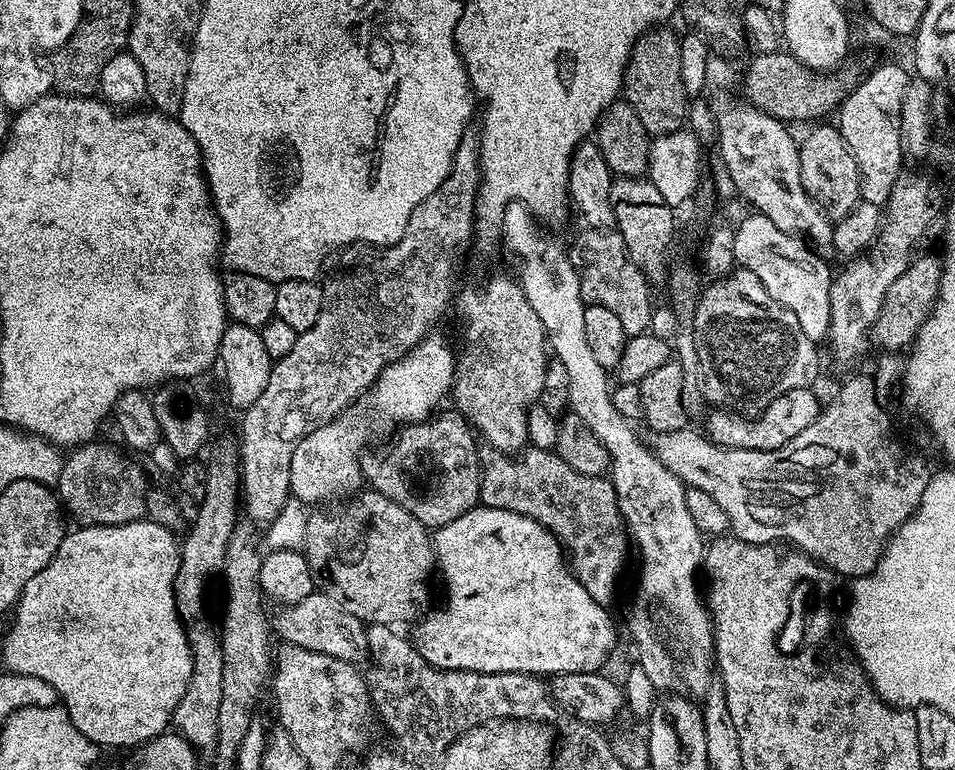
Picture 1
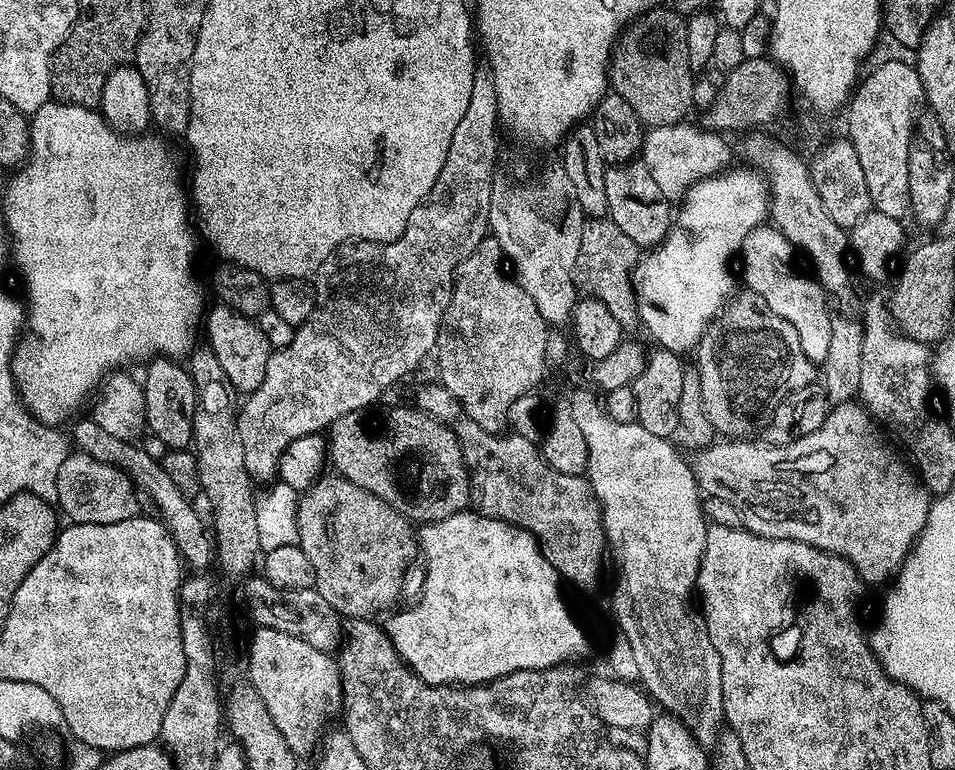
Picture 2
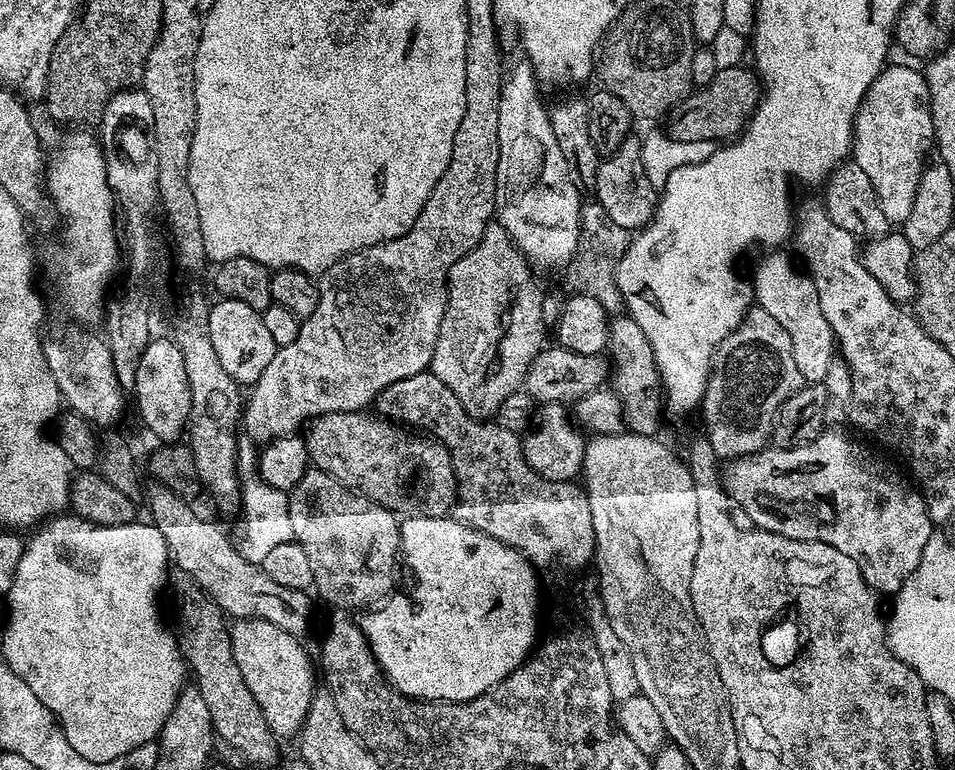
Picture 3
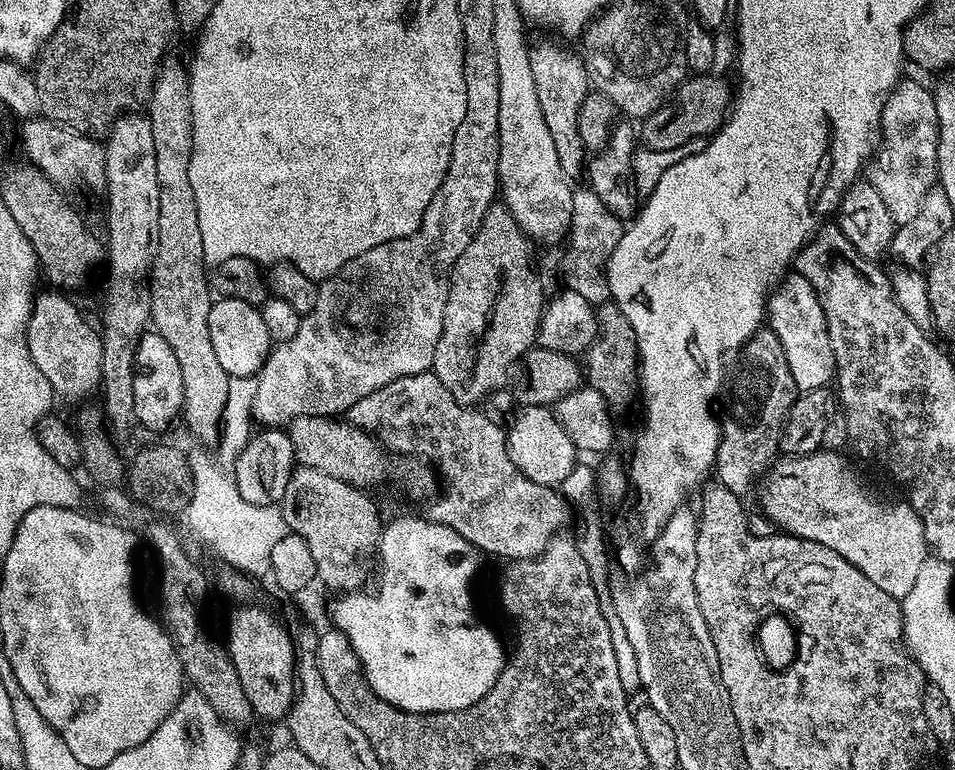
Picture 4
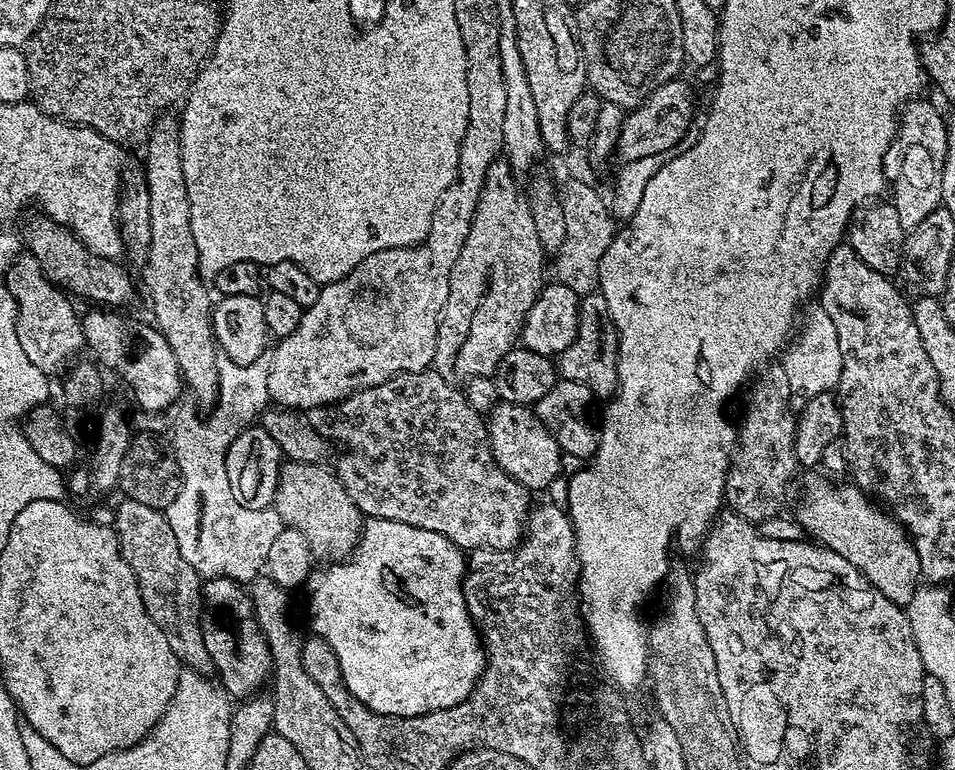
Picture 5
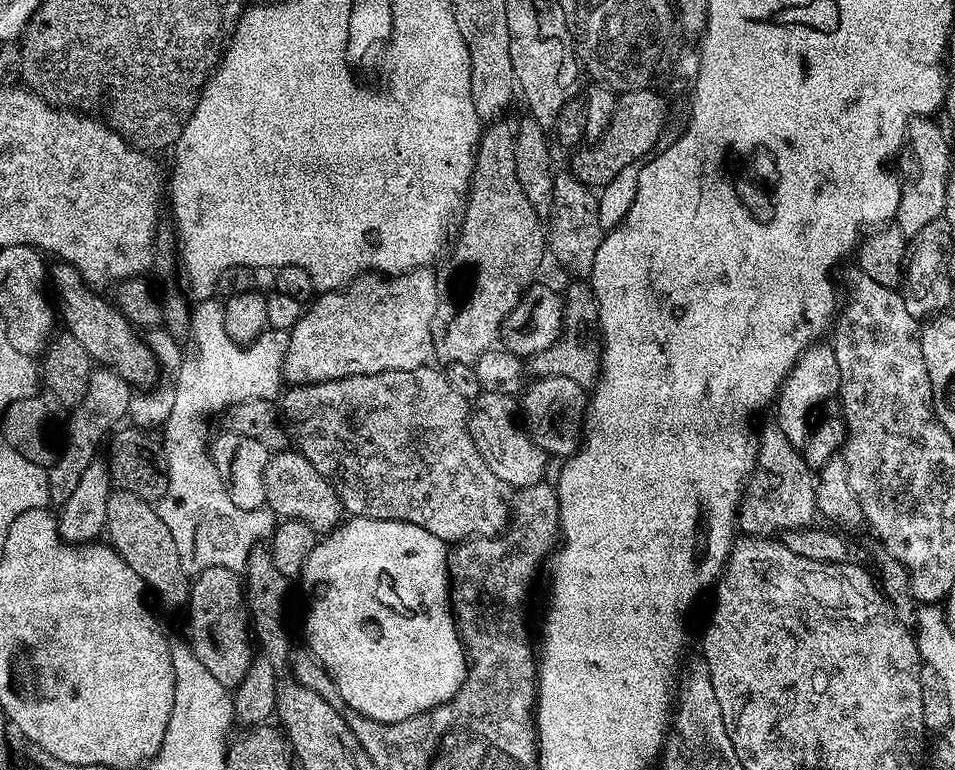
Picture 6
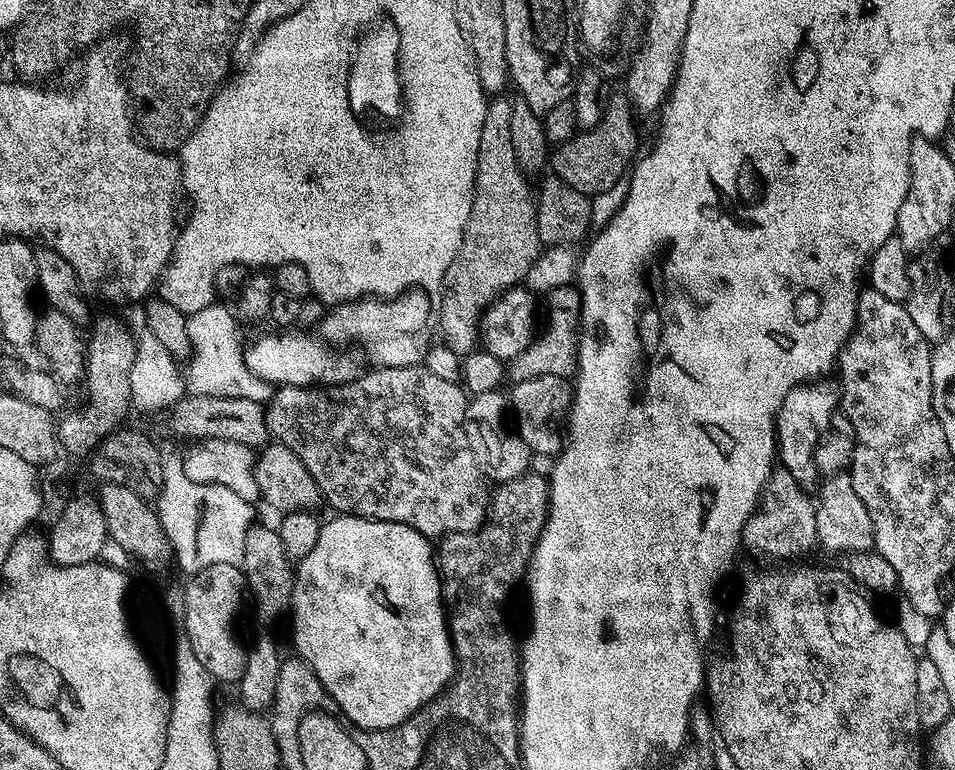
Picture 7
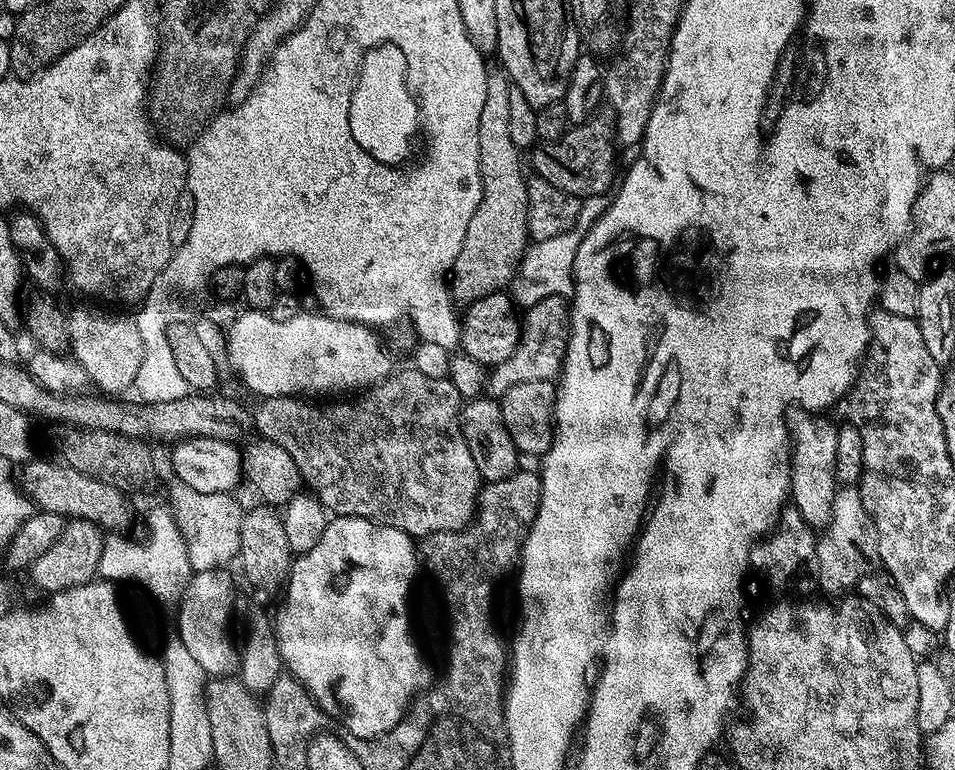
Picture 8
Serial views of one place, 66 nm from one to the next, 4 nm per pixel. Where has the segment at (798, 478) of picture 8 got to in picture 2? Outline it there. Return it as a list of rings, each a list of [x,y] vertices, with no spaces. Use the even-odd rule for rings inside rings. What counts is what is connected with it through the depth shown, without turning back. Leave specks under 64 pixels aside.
[[[761,226],[750,230],[742,242],[738,260],[744,263],[744,280],[747,291],[766,298],[766,306],[774,314],[782,314],[794,330],[798,330],[798,342],[802,342],[802,354],[820,366],[827,358],[833,313],[828,313],[829,297],[815,275],[800,269],[798,250],[775,226]]]

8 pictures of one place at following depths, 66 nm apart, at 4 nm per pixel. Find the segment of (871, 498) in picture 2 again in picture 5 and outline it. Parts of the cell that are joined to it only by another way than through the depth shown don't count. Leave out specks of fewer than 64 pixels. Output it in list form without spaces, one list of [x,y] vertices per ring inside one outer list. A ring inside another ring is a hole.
[[[812,476],[805,482],[804,497],[800,500],[800,509],[794,512],[795,519],[813,541],[834,550],[834,554],[842,554],[842,558],[882,590],[890,602],[908,605],[917,588],[921,587],[922,577],[916,547],[904,525],[877,507],[855,483],[848,482],[845,488],[835,488],[831,479],[820,476]]]

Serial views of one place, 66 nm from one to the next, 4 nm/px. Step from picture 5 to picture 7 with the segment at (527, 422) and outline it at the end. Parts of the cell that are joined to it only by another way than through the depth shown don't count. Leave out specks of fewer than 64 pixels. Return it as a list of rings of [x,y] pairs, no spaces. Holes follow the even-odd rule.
[[[477,392],[469,399],[468,409],[464,415],[464,433],[466,442],[470,442],[470,450],[474,450],[474,458],[478,466],[483,470],[485,477],[492,482],[516,480],[529,471],[528,459],[530,453],[528,447],[522,442],[522,438],[515,431],[508,429],[504,421],[504,412],[509,411],[510,404],[505,393]]]

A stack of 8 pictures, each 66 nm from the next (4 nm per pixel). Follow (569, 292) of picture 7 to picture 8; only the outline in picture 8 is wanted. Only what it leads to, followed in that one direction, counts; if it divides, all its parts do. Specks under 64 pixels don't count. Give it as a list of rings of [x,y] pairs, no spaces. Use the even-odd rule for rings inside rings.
[[[564,296],[542,298],[542,302],[531,305],[525,312],[528,313],[523,313],[520,341],[514,354],[491,369],[486,388],[493,397],[503,396],[518,382],[555,381],[562,371],[570,331],[569,301]]]

